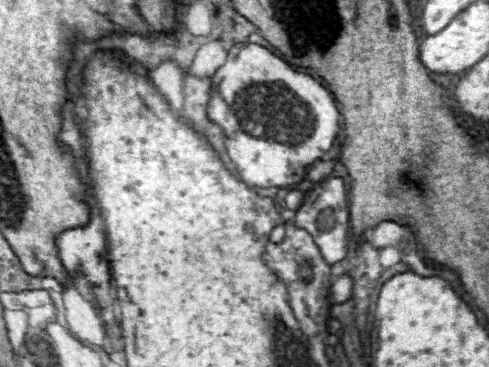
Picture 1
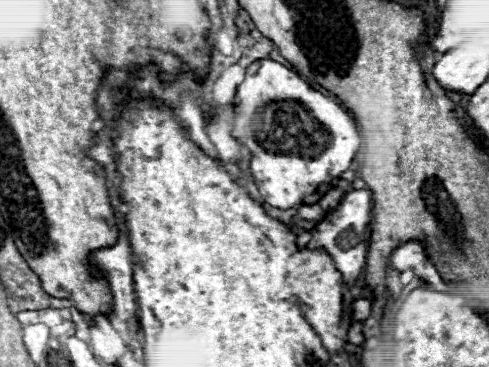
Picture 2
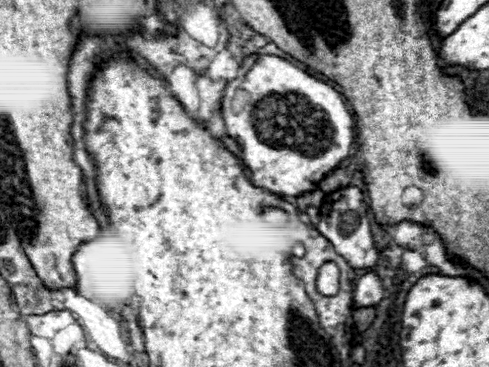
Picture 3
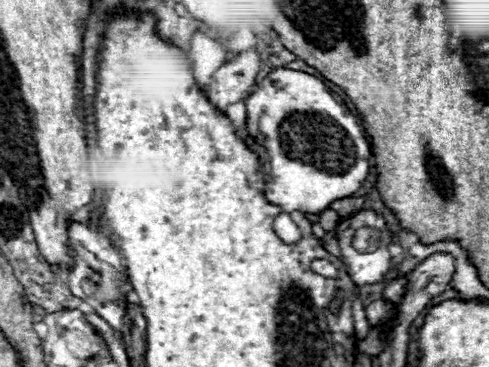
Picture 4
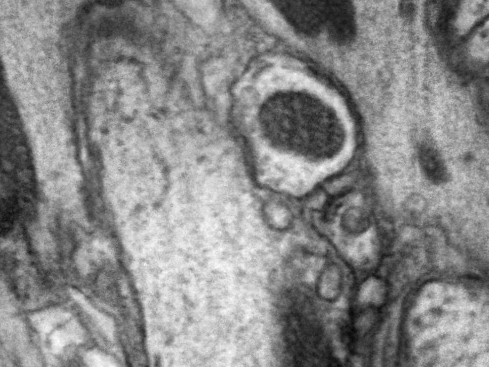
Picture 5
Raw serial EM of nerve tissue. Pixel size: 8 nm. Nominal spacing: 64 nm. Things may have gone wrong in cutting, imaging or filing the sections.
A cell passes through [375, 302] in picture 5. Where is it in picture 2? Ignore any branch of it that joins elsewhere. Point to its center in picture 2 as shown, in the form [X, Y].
[361, 310]

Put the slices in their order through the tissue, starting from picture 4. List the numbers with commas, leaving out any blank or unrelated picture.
4, 5, 3, 1, 2

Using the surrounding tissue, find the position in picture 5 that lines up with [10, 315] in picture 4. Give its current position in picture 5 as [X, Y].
[4, 307]

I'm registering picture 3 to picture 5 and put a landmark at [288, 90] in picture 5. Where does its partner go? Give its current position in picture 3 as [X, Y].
[281, 87]

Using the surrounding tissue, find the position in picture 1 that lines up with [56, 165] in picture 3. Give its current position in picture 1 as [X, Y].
[40, 143]

